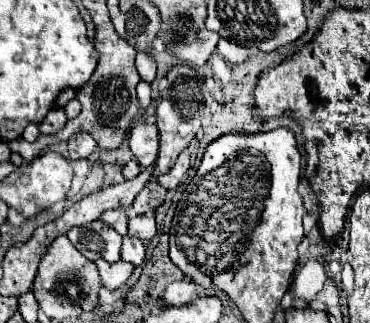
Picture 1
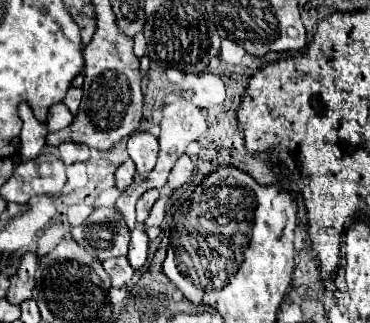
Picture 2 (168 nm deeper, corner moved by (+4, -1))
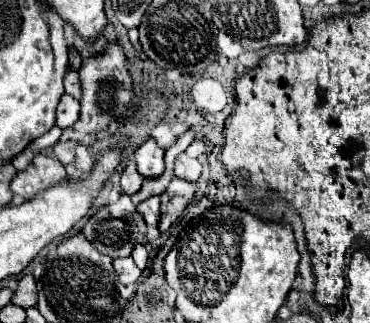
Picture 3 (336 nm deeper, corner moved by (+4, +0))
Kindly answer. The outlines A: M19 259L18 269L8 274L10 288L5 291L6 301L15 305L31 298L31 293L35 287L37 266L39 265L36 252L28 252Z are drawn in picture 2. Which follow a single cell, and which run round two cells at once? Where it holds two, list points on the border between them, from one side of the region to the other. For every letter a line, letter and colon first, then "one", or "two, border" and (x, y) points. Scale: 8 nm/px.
A: one

